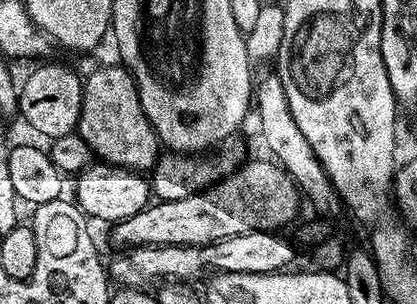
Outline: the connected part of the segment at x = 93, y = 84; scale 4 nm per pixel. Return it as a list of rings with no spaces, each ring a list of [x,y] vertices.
[[[115,66],[100,67],[83,80],[84,96],[78,130],[97,160],[144,173],[160,158],[162,144],[142,109],[134,77],[127,67]]]

